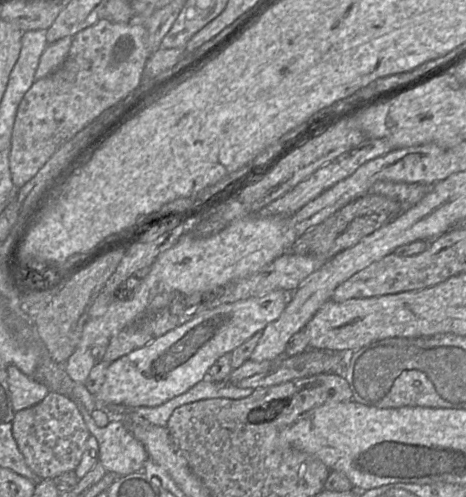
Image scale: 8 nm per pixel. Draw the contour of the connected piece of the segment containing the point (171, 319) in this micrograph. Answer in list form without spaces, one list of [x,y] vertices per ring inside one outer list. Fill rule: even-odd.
[[[168,307],[147,309],[136,316],[118,334],[110,338],[102,361],[111,364],[187,321],[189,321],[187,316],[174,314]]]

